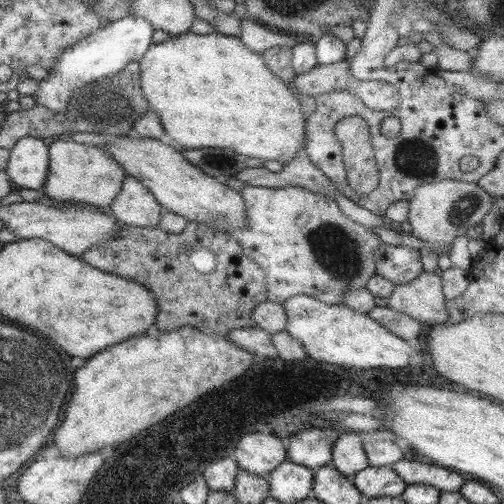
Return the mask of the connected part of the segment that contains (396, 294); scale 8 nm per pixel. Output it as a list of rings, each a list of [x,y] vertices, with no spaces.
[[[424,271],[410,282],[395,285],[393,291],[385,297],[387,299],[385,307],[403,312],[407,316],[431,326],[433,323],[448,322],[447,309],[444,307],[445,298],[443,297],[441,277],[435,275],[435,273]]]

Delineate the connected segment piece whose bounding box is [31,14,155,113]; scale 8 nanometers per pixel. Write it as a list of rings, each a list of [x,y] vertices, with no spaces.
[[[129,14],[119,20],[111,20],[107,26],[72,43],[55,58],[53,66],[47,68],[47,78],[37,80],[39,90],[31,94],[34,100],[36,98],[35,105],[47,107],[53,113],[63,113],[69,105],[71,91],[120,71],[129,61],[139,60],[154,41],[154,31],[149,21]]]

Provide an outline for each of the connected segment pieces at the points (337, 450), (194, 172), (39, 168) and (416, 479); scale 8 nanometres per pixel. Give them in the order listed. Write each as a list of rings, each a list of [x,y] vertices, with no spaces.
[[[339,432],[339,437],[333,443],[330,463],[347,478],[351,478],[356,472],[369,466],[359,432]]]
[[[98,134],[100,136],[103,136],[105,140],[107,141],[106,144],[108,146],[102,147],[98,145],[99,148],[102,148],[102,150],[106,150],[108,154],[123,168],[124,173],[126,174],[126,177],[135,178],[137,182],[139,182],[142,186],[145,186],[147,188],[147,191],[155,197],[155,200],[162,206],[163,211],[170,211],[173,212],[173,214],[177,214],[178,216],[181,216],[182,218],[185,218],[188,222],[194,221],[199,223],[205,223],[212,225],[215,227],[215,229],[218,229],[219,231],[223,230],[229,230],[229,228],[235,228],[235,227],[243,227],[245,224],[245,217],[244,217],[244,207],[243,207],[243,197],[239,195],[239,192],[237,190],[233,190],[233,188],[229,188],[225,183],[219,183],[217,180],[214,180],[211,176],[208,176],[207,174],[203,174],[199,168],[195,168],[195,166],[191,166],[191,164],[181,156],[180,151],[177,151],[171,146],[167,146],[167,144],[163,144],[159,139],[157,138],[149,138],[145,136],[138,137],[133,134],[128,134],[126,136],[116,136],[116,135],[105,135],[105,134]]]
[[[19,138],[9,151],[4,172],[21,189],[42,190],[48,172],[47,144],[40,138]]]
[[[401,459],[390,467],[406,485],[427,485],[443,492],[458,491],[467,479],[458,472],[415,460]]]

